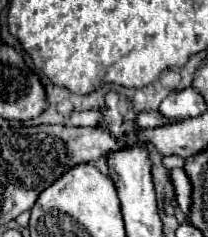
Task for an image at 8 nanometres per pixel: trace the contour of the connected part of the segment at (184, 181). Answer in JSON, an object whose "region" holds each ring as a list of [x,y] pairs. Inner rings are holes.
{"region":[[[170,169],[170,177],[176,189],[176,203],[180,205],[180,209],[190,215],[192,209],[192,183],[190,177],[186,175],[184,169]]]}

